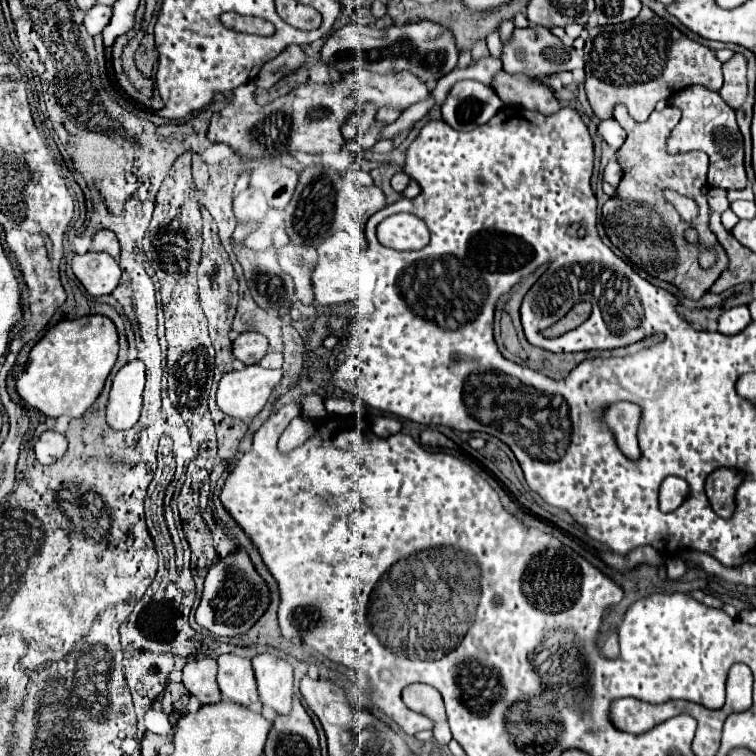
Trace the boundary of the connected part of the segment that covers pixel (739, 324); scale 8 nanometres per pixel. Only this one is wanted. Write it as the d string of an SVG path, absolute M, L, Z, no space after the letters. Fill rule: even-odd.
M745 305L729 309L719 317L719 333L735 335L735 333L743 331L749 325L749 321L751 321L751 315Z

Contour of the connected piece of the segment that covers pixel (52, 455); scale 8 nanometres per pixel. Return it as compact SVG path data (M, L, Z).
M57 431L41 433L41 437L35 443L35 455L43 465L51 465L59 461L65 455L65 451L67 451L67 439L63 433Z

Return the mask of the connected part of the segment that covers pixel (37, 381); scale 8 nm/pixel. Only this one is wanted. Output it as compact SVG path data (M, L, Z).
M105 315L65 319L51 327L31 349L29 365L17 379L17 393L49 417L81 417L99 397L117 361L117 329Z

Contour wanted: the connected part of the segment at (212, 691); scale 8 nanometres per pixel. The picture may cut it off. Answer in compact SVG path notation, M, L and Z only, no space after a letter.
M199 657L183 667L183 685L195 695L203 705L221 701L221 691L217 687L217 661L213 657Z

